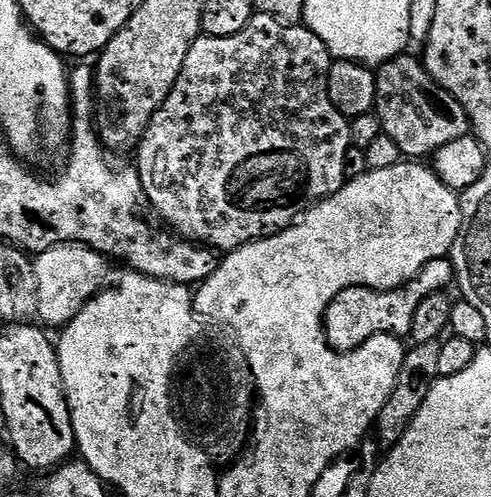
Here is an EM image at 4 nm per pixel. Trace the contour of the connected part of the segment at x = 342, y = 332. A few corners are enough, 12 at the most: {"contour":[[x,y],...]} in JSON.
{"contour":[[451,259],[426,262],[402,288],[347,288],[324,333],[336,352],[375,336],[411,337],[430,294],[448,292]]}

